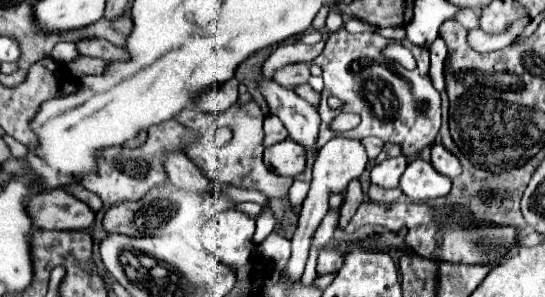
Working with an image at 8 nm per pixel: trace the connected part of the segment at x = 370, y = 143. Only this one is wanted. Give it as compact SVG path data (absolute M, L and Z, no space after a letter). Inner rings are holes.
M362 138L360 142L364 144L366 154L368 154L368 158L370 158L370 160L374 160L374 158L380 154L382 146L384 146L384 142L382 142L380 138Z

